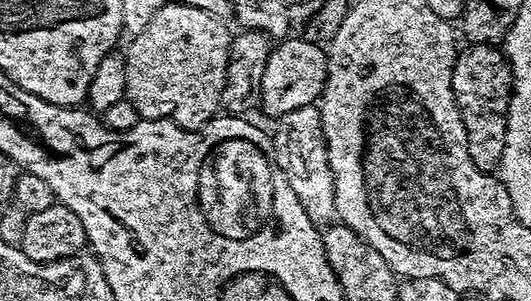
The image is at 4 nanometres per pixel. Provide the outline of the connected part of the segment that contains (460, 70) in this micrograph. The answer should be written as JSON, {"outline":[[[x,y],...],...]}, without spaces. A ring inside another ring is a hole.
{"outline":[[[473,45],[461,48],[454,63],[454,99],[466,127],[466,147],[474,167],[483,173],[499,170],[502,151],[506,151],[506,123],[512,98],[512,65],[503,48],[495,45]]]}

